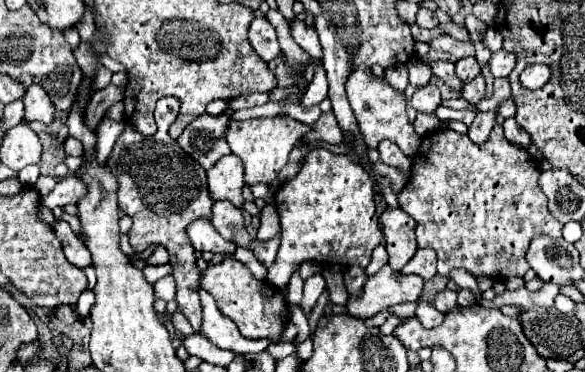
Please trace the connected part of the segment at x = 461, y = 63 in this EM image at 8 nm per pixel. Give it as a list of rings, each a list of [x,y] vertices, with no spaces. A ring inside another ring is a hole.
[[[464,57],[464,59],[456,61],[456,75],[460,81],[466,83],[466,81],[474,79],[478,73],[480,73],[480,65],[476,63],[474,57]]]

